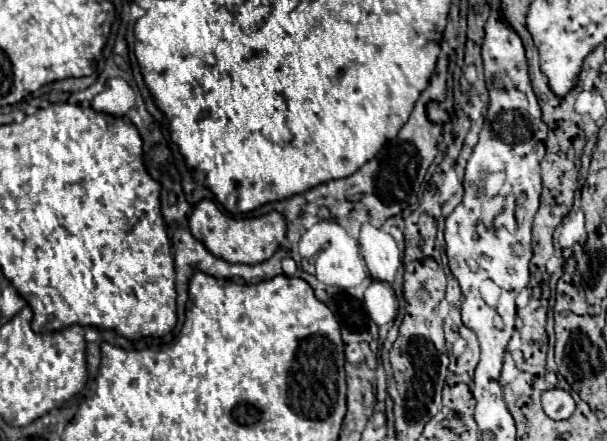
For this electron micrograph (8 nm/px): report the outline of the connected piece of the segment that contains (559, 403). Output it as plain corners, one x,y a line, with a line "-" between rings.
549,389
541,395
541,403
543,403
543,411
559,421
559,419
569,419
571,413
575,411
575,401
571,397
571,393
563,391
563,389

